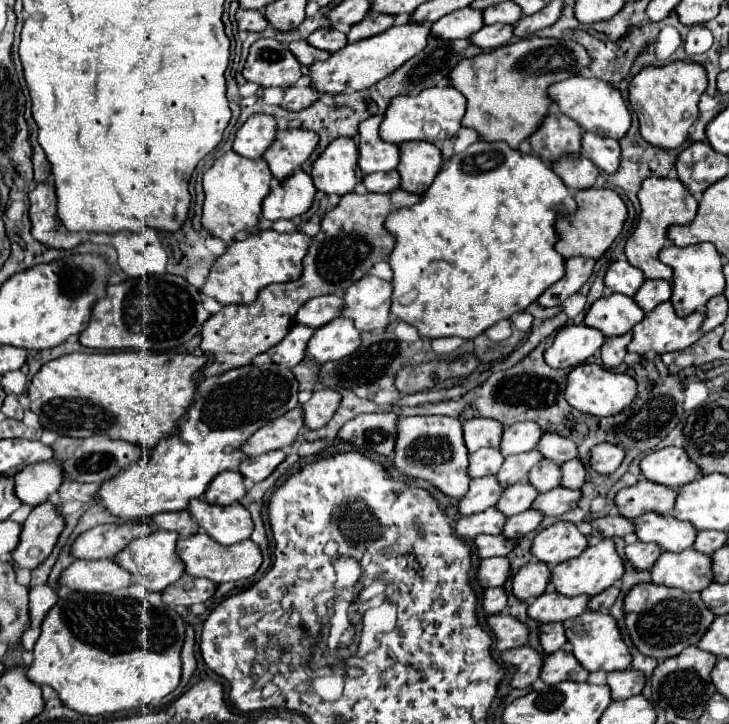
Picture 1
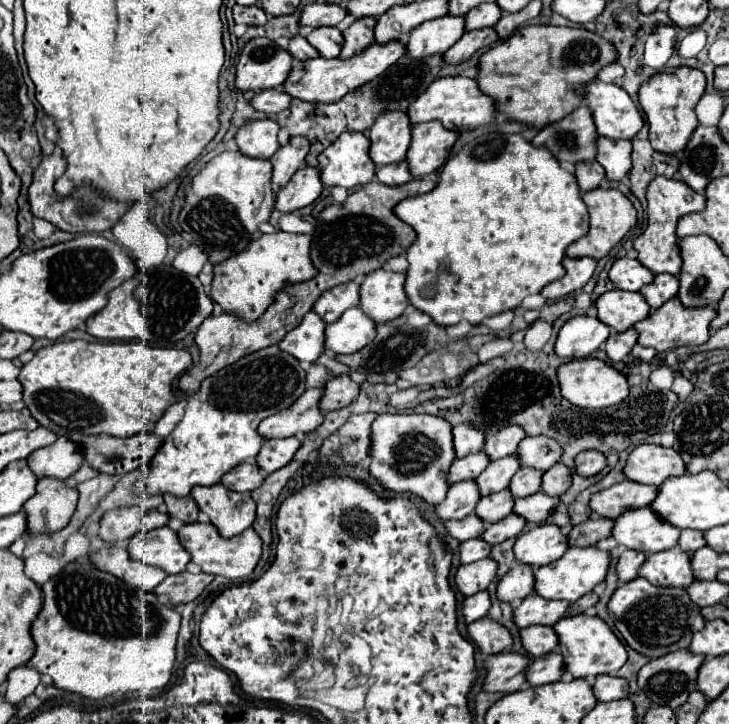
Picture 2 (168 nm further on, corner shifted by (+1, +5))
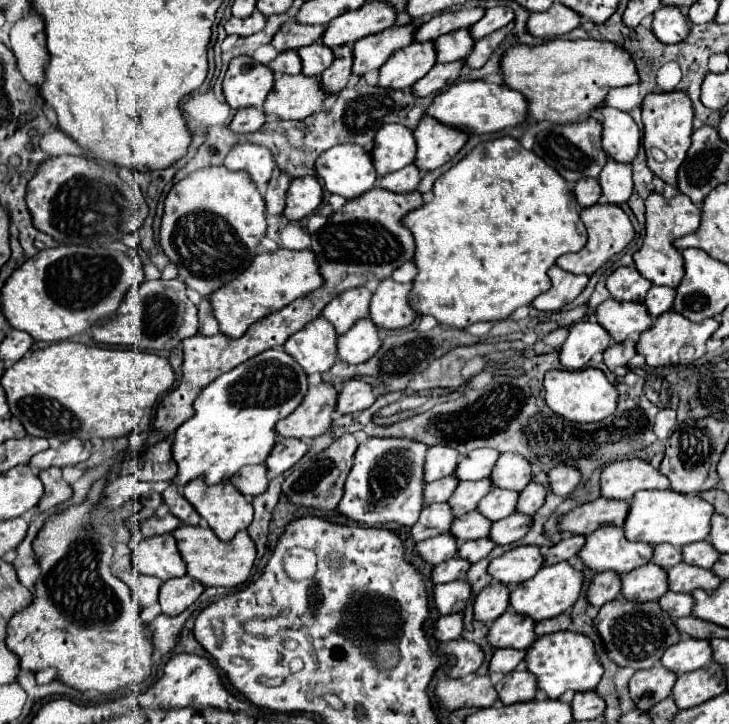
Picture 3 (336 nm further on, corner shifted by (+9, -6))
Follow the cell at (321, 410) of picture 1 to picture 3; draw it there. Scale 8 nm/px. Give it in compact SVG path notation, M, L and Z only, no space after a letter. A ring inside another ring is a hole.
M350 379L342 385L338 393L338 403L336 403L336 413L354 413L368 409L374 403L376 395L372 393L372 387L364 381Z

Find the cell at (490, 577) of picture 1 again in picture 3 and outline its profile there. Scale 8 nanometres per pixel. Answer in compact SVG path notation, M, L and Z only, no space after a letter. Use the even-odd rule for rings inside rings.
M456 579L452 583L434 587L434 605L442 615L464 611L470 599L470 583L466 579Z

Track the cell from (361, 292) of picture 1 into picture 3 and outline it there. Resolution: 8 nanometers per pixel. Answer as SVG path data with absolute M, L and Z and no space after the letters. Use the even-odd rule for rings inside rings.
M384 279L378 283L370 301L370 319L378 329L402 329L408 327L416 313L408 307L410 283L396 283L394 279Z

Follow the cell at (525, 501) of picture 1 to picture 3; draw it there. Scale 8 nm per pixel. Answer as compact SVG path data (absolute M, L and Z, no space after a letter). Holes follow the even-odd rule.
M468 511L466 515L454 519L452 523L452 533L456 535L458 541L472 541L472 539L480 539L480 537L488 537L490 535L490 527L492 521L486 519L480 511Z

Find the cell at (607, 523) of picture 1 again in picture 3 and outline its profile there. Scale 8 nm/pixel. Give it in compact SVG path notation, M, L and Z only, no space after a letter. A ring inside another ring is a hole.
M568 535L564 537L560 543L556 543L554 547L548 549L546 557L544 557L544 565L554 565L558 561L568 561L572 557L578 555L578 551L584 547L586 537L582 535Z

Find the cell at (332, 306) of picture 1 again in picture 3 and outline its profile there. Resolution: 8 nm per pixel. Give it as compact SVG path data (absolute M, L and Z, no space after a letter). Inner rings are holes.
M356 287L356 289L348 289L344 293L340 293L338 297L334 297L324 309L322 309L322 317L334 325L336 333L346 333L352 323L360 317L368 315L368 303L370 303L370 295L372 291L368 287Z

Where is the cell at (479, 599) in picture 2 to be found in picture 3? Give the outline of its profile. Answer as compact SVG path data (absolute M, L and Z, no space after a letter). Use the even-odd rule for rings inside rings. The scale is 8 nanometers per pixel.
M450 613L436 621L436 637L440 641L452 641L462 635L464 629L464 613Z

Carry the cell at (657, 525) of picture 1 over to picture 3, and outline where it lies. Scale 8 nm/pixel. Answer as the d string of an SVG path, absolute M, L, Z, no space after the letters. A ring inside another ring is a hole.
M600 527L586 537L586 545L578 553L586 567L592 571L614 569L620 575L636 567L642 567L650 561L654 545L628 541L622 527Z

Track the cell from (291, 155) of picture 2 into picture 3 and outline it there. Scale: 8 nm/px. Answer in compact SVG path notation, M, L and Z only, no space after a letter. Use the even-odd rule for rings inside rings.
M280 171L276 177L270 179L268 189L266 189L266 195L264 195L268 213L274 213L274 215L280 215L282 213L284 197L286 197L286 189L288 189L290 181L292 181L292 177L286 171Z

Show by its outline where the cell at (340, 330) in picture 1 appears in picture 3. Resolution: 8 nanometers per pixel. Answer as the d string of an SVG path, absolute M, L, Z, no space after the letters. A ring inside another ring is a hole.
M362 317L346 333L338 335L338 359L348 365L358 365L368 361L380 345L378 327L368 317Z

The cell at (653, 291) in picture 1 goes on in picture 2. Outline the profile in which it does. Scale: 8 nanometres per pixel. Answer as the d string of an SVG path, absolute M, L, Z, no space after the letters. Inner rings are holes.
M656 274L654 276L654 284L642 288L640 292L642 292L642 296L646 298L646 302L652 308L660 308L664 302L668 302L670 298L676 296L678 278L672 276L672 274Z

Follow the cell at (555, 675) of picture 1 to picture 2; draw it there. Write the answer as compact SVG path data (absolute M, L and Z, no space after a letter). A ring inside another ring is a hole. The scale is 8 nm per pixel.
M550 652L548 656L540 656L526 668L526 680L530 686L544 686L558 682L562 678L562 656L558 652Z

